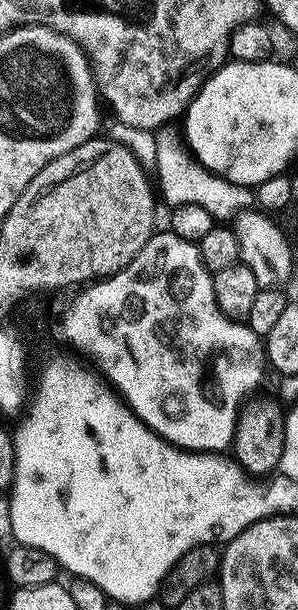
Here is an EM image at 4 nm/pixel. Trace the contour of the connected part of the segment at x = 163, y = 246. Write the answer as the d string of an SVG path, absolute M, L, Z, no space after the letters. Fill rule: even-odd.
M170 231L156 232L147 240L145 247L141 247L139 254L119 272L119 279L111 277L111 283L105 283L102 279L96 280L90 287L84 288L87 289L83 293L85 298L79 303L79 317L83 322L77 325L77 332L81 343L85 345L86 354L94 355L99 349L107 349L107 353L99 354L97 359L101 365L107 365L106 376L110 384L121 392L127 405L154 433L181 449L192 451L223 451L227 444L234 442L236 420L245 401L243 396L258 385L263 377L263 365L265 369L264 342L247 328L246 324L231 321L219 310L211 279L212 274L203 266L196 242L181 239ZM117 285L137 287L117 293ZM129 293L139 293L139 297L143 295L141 299L145 299L143 305L147 311L141 321L135 321L135 329L131 327L129 341L133 353L127 351L127 345L125 349L119 349L113 339L107 339L107 335L101 333L103 323L99 319L101 309L121 305ZM103 295L107 299L111 297L113 301L99 301L97 297ZM131 373L141 375L139 379L131 379Z

